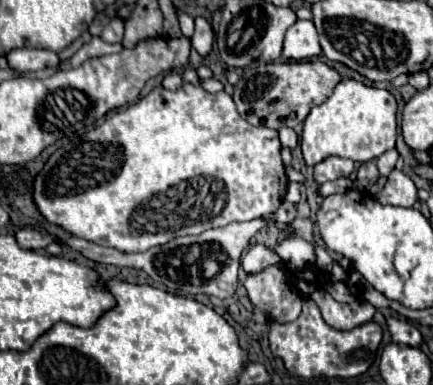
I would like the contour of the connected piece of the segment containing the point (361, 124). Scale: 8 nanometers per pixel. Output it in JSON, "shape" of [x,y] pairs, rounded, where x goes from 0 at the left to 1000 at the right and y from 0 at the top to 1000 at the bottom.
{"shape":[[[790,208],[758,260],[716,286],[702,312],[693,384],[707,431],[730,431],[762,405],[850,421],[915,379],[915,260],[896,234],[841,223],[822,208]]]}

